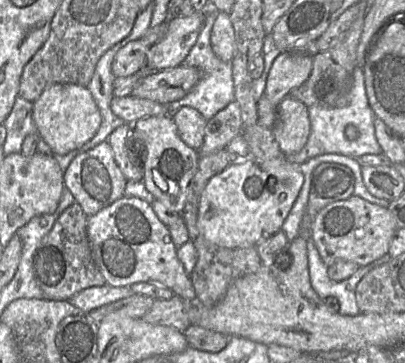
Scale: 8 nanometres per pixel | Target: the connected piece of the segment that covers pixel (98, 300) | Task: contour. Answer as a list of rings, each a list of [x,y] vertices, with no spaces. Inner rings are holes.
[[[105,284],[104,286],[83,289],[72,296],[69,302],[80,312],[88,313],[91,310],[127,298],[133,294],[129,286],[113,287]]]

